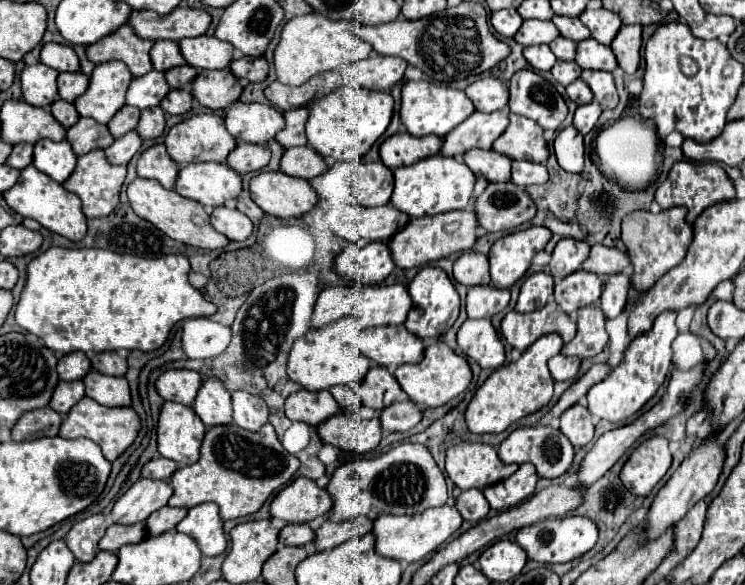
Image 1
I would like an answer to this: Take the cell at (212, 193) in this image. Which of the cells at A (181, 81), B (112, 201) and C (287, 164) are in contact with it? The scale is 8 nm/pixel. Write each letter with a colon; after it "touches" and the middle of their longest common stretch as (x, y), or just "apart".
A: apart
B: apart
C: apart

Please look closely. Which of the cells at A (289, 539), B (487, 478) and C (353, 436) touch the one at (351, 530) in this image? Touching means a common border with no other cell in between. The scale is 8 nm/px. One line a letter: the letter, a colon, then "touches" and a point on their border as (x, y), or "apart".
A: touches (313, 540)
B: apart
C: apart

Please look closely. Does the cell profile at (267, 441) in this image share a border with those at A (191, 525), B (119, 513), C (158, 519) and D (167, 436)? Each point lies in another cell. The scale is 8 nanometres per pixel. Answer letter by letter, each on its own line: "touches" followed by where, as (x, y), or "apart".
A: touches (210, 502)
B: touches (172, 491)
C: touches (178, 506)
D: touches (199, 451)

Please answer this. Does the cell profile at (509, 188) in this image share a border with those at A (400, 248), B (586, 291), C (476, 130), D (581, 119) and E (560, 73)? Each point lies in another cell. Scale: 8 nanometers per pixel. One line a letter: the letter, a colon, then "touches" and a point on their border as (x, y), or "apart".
A: touches (476, 215)
B: apart
C: apart
D: apart
E: apart

